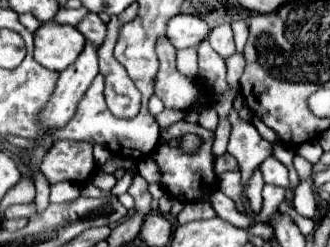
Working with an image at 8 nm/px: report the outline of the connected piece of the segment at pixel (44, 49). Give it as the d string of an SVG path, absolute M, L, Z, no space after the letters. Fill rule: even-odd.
M49 20L35 30L35 60L47 70L63 72L75 62L83 46L85 36L75 26Z

